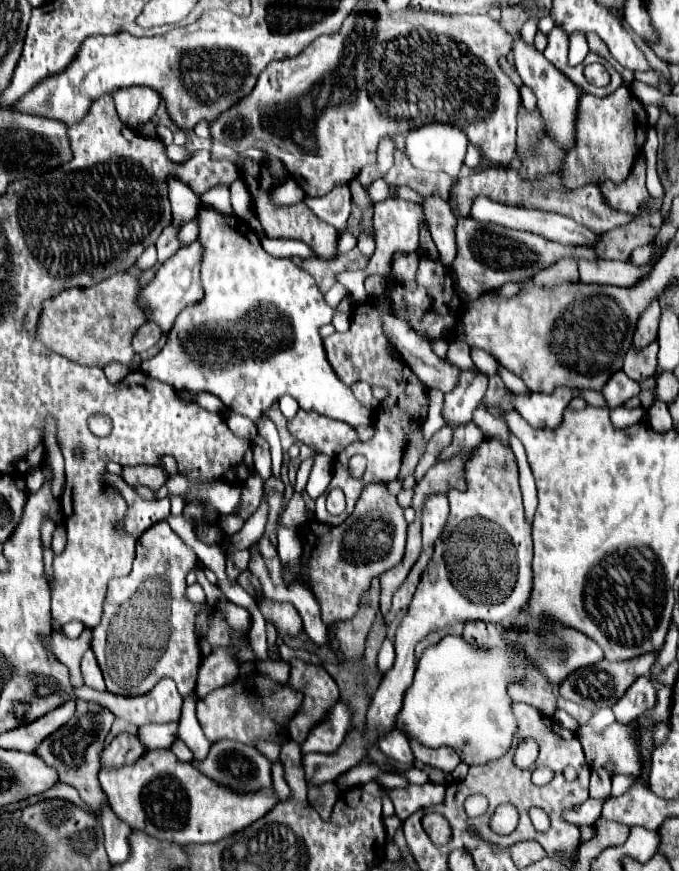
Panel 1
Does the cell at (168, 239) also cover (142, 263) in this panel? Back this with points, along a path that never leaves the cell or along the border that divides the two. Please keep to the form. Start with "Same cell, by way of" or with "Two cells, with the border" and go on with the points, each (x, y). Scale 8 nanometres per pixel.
Two cells, with the border (154, 245), (157, 250), (158, 262)

